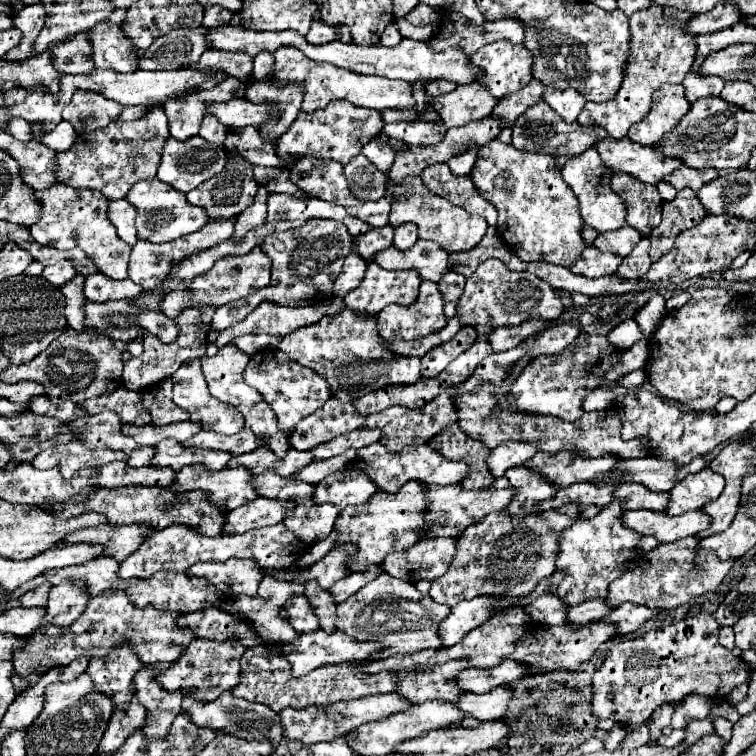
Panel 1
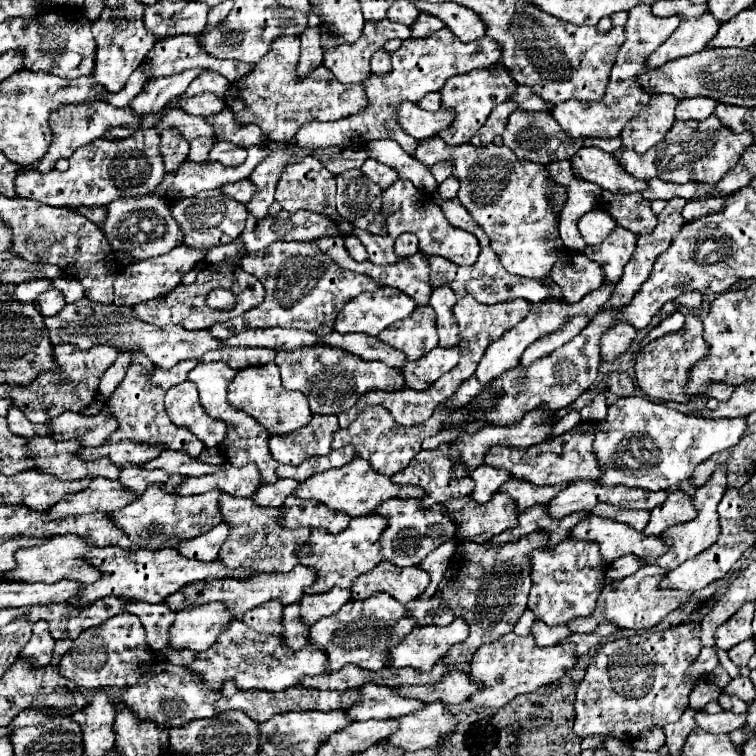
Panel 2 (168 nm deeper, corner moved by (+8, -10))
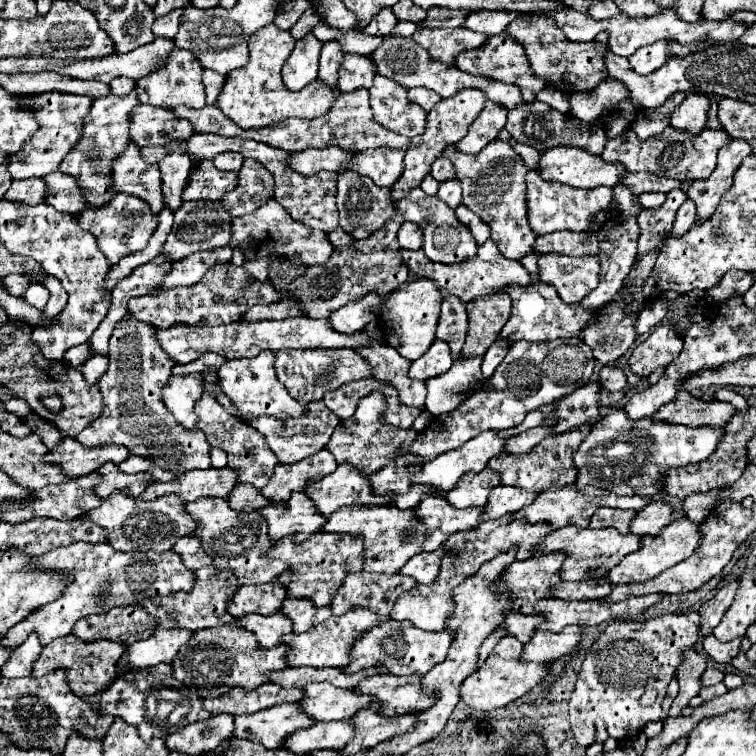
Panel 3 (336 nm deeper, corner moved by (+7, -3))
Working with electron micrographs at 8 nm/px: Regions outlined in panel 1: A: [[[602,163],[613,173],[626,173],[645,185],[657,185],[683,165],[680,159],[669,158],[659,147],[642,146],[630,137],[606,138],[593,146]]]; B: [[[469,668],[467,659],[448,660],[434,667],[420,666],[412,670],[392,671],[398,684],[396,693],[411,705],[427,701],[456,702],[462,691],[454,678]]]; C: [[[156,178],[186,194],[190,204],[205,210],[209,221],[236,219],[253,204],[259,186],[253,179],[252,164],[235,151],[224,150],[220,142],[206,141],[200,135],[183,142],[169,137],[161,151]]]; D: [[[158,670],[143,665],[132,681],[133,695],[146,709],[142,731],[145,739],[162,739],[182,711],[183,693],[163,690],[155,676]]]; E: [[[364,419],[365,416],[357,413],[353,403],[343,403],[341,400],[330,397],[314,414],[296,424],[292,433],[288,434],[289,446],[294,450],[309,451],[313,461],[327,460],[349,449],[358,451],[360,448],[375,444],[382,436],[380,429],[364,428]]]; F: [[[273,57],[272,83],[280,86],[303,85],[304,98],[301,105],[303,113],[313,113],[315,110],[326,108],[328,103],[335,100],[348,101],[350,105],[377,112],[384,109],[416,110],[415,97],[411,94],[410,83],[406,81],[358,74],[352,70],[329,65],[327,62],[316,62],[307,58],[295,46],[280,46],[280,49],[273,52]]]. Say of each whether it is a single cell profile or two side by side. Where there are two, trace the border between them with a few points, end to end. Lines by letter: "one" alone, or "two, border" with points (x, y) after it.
A: one
B: one
C: two, border (228, 152), (227, 163), (220, 171), (185, 193)
D: one
E: two, border (362, 427), (360, 426), (346, 433), (341, 433), (308, 450)
F: one

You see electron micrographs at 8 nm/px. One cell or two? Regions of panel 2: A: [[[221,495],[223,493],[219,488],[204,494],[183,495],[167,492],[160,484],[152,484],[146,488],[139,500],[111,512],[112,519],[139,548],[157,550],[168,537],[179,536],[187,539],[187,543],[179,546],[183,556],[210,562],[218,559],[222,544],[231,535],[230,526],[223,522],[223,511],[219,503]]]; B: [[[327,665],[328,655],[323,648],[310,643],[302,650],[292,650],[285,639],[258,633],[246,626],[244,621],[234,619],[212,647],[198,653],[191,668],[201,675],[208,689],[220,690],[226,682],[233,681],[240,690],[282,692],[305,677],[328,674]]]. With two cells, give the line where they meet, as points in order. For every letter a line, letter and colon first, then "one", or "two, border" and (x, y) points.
A: two, border (222, 521), (204, 533), (187, 539)
B: one

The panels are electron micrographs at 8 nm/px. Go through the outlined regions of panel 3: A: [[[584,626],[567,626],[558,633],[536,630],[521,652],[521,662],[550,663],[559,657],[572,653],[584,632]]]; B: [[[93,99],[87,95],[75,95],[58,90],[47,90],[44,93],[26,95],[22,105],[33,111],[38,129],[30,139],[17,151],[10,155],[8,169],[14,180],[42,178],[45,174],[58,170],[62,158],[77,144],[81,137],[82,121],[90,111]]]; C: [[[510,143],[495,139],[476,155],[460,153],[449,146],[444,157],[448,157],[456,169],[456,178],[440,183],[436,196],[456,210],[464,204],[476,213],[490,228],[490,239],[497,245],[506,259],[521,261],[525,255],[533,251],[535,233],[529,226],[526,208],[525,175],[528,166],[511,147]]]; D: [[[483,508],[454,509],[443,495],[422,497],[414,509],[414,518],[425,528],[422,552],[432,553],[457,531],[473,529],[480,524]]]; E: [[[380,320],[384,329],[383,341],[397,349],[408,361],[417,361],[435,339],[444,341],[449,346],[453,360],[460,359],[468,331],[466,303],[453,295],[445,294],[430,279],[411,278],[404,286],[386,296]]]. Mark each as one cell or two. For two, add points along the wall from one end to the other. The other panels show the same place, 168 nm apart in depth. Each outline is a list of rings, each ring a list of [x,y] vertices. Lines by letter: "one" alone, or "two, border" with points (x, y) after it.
A: one
B: one
C: two, border (457, 178), (461, 185), (462, 203)
D: one
E: two, border (445, 294), (440, 304), (438, 321), (435, 327), (434, 334), (436, 338)

